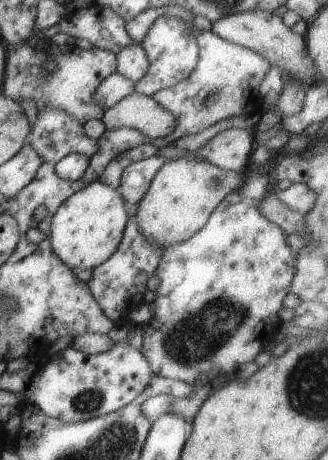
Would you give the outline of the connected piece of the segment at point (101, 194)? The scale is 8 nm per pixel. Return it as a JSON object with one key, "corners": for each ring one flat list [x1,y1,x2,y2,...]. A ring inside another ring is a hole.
{"corners":[[100,180,69,196,52,216,50,242,54,254,74,270,93,269,106,262,124,236,128,220,124,204,122,194]]}

